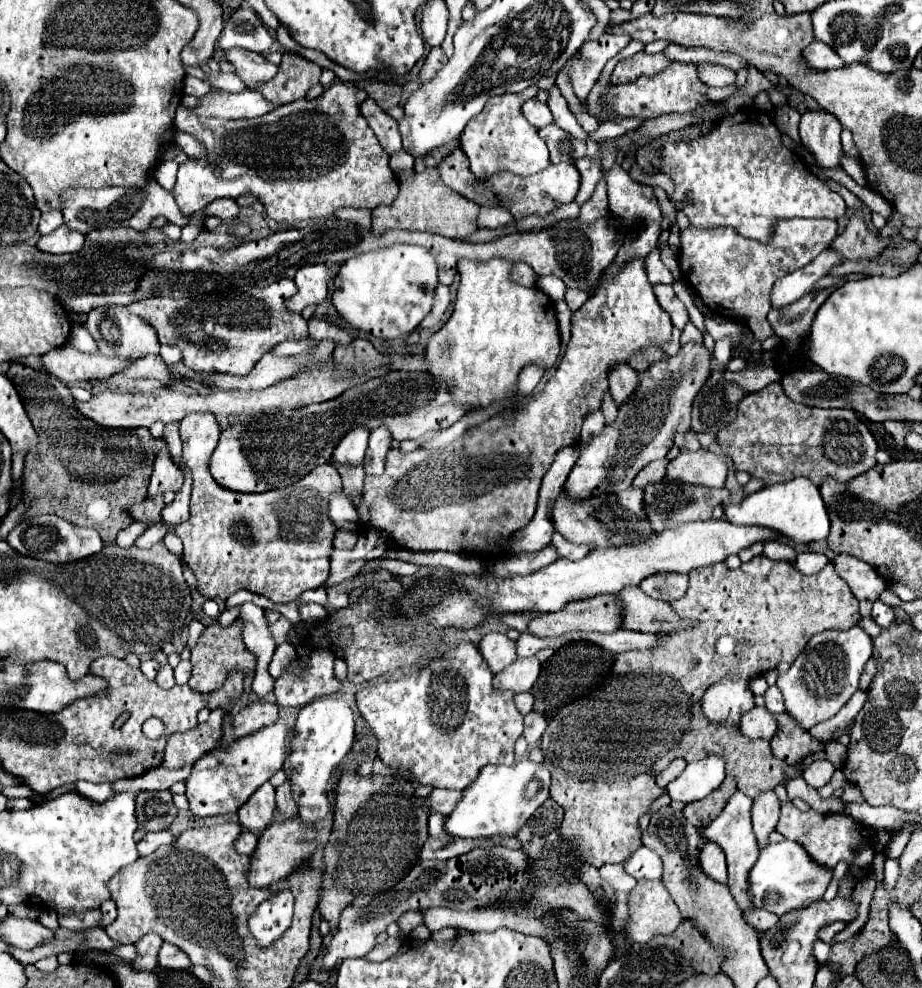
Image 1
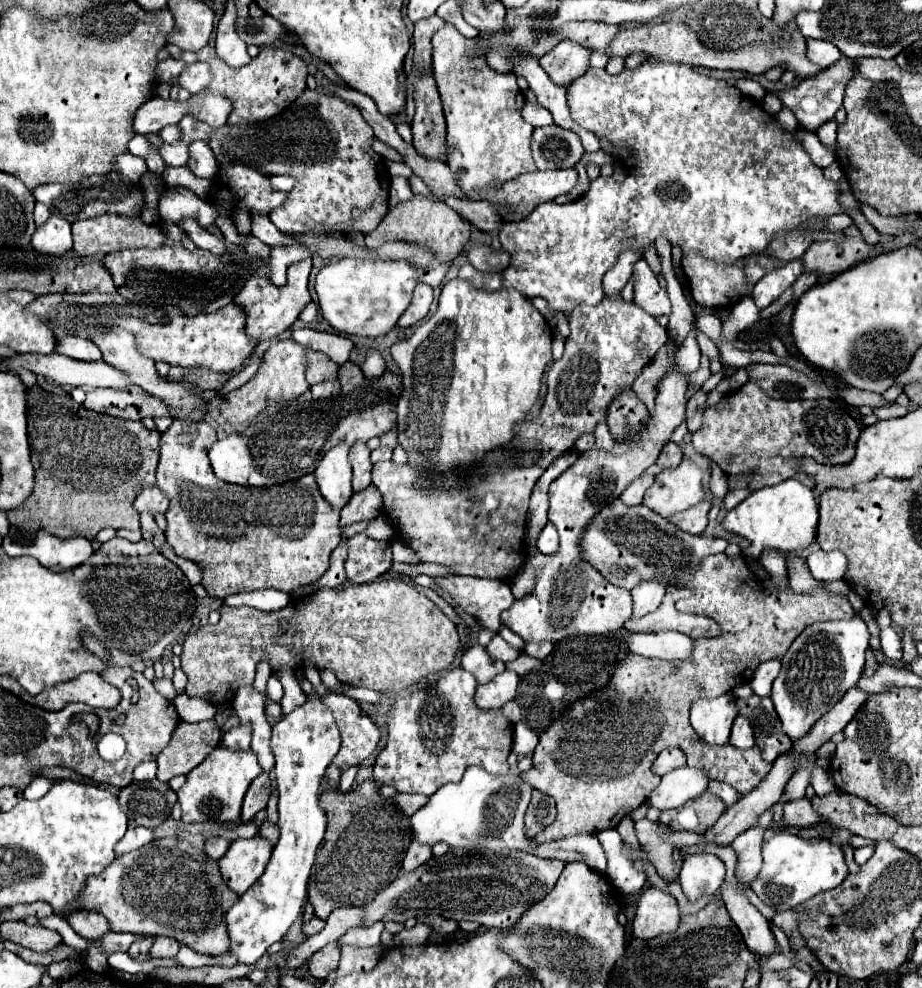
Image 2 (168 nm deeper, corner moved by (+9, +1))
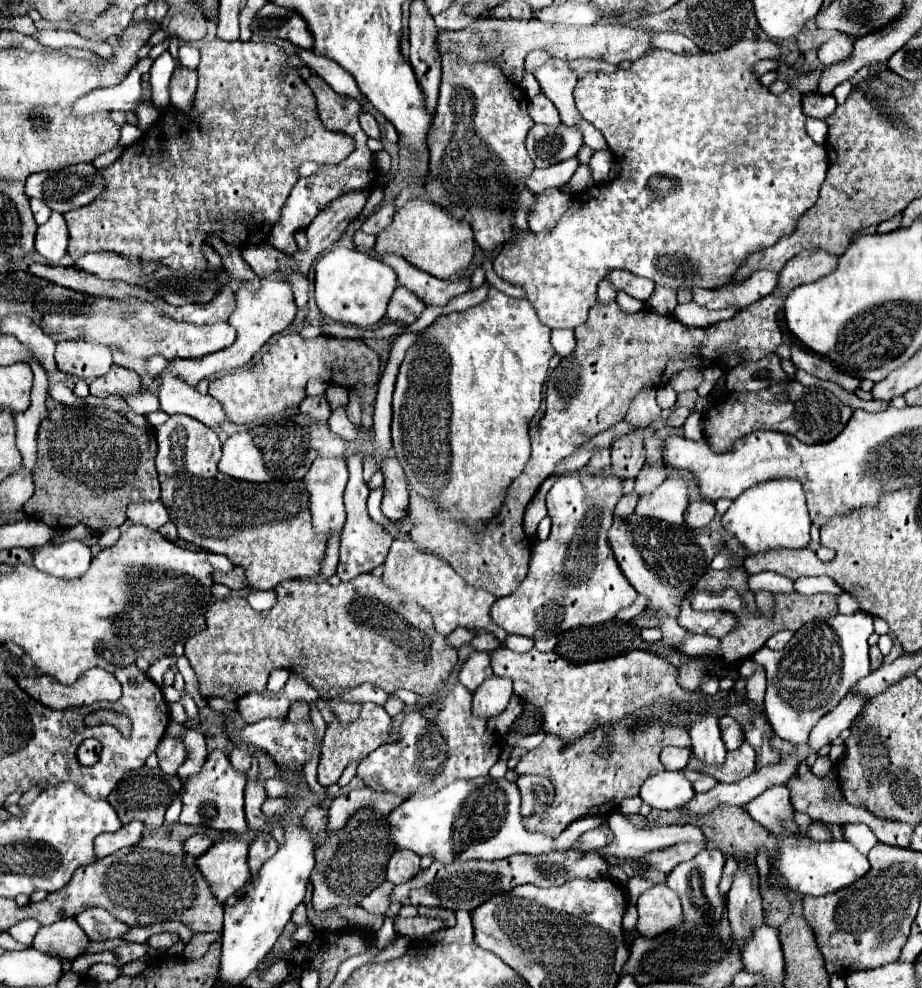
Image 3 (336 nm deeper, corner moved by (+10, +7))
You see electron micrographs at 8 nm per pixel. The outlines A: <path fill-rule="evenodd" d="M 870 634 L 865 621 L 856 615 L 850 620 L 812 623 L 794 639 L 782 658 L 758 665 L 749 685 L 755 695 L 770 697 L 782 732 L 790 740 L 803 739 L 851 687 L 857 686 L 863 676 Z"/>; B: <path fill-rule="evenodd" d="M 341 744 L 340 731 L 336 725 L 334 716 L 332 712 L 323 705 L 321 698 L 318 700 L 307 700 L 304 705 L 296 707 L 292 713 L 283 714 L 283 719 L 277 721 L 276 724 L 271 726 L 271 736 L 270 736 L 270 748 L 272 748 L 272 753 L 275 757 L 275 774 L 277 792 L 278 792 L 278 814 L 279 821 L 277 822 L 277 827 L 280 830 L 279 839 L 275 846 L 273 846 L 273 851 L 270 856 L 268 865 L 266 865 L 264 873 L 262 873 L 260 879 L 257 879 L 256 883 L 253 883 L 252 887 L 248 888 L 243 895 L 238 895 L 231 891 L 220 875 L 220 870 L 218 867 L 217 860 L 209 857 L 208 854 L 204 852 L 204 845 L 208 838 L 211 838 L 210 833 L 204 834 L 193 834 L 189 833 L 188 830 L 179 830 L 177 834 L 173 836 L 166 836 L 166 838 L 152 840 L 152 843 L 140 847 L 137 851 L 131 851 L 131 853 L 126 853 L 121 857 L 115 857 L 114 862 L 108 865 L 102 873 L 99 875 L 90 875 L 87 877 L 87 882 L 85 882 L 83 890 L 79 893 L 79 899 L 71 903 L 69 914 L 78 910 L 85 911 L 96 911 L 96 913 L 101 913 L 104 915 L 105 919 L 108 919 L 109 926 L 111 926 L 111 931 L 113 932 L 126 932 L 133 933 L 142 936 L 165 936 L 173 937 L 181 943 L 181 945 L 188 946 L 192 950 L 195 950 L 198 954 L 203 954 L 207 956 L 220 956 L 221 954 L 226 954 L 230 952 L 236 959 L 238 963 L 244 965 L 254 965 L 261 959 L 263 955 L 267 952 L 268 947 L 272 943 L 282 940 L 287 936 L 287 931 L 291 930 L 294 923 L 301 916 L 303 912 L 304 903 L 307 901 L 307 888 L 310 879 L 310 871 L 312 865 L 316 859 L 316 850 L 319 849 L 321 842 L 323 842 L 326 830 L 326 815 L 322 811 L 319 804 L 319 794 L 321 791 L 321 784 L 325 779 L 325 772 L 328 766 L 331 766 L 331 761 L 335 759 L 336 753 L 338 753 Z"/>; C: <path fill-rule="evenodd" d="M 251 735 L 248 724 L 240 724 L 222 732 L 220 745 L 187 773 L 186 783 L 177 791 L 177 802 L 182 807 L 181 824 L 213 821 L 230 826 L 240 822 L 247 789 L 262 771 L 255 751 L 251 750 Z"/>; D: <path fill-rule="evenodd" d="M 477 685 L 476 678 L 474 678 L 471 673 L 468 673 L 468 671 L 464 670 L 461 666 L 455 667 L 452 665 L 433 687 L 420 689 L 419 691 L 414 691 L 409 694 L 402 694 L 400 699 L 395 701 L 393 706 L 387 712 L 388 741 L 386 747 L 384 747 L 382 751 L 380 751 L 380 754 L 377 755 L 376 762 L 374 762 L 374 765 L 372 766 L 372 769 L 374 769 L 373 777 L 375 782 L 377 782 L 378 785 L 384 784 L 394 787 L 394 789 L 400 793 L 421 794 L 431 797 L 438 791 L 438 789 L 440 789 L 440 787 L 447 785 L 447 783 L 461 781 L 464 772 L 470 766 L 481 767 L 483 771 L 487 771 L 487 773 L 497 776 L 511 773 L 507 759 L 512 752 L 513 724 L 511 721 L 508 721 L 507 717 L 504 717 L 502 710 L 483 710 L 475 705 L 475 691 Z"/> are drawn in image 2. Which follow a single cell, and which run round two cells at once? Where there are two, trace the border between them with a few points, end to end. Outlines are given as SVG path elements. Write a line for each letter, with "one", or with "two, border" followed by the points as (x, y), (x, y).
A: two, border (781, 658), (779, 672), (771, 684), (770, 696)
B: two, border (239, 896), (224, 914), (224, 922), (229, 938), (229, 951)
C: two, border (220, 745), (231, 750), (250, 750)
D: one

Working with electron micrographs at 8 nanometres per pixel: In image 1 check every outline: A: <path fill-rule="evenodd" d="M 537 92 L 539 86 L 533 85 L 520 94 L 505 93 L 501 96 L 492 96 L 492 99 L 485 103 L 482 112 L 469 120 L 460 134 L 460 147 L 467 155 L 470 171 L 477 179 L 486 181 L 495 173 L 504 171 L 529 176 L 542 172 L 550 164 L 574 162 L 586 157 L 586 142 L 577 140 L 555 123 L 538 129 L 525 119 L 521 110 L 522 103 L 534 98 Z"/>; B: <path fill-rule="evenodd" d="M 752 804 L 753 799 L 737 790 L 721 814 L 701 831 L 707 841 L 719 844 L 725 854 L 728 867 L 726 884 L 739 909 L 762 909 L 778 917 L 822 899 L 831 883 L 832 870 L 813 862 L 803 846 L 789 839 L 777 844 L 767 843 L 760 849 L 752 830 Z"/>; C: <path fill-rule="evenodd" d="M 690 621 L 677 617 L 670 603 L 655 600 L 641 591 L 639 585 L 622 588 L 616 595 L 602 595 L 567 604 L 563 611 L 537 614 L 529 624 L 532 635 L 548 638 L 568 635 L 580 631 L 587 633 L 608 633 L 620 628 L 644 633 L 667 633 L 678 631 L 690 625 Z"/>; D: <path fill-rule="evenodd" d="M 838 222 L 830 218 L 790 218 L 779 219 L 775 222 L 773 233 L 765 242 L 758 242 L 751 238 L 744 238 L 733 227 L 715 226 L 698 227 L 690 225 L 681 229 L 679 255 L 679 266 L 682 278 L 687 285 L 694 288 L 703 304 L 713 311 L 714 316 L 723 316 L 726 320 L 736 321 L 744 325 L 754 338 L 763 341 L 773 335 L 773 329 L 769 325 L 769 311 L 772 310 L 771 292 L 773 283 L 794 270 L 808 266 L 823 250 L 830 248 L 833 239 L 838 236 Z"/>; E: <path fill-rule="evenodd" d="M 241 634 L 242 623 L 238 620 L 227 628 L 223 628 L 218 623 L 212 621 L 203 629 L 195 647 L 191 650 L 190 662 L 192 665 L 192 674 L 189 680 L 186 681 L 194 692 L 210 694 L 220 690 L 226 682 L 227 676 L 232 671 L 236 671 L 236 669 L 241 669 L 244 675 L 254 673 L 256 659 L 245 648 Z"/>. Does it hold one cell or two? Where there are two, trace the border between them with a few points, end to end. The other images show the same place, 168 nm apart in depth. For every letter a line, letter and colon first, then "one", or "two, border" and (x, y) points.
A: two, border (538, 129), (538, 136), (544, 142), (549, 152), (550, 163)
B: two, border (760, 849), (747, 875), (747, 893), (754, 907)
C: two, border (616, 595), (621, 603), (620, 626)
D: one
E: one

